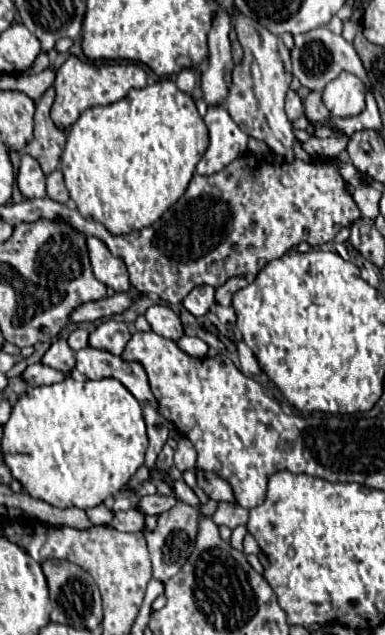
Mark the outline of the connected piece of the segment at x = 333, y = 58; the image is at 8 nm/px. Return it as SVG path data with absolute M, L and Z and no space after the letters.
M318 27L318 29L306 31L306 33L294 35L294 47L292 47L290 55L292 55L292 75L300 81L302 87L308 87L310 91L322 91L326 87L326 83L330 83L334 77L338 77L340 71L350 71L368 83L366 71L362 67L360 57L356 55L352 43L348 43L342 35L332 33L328 27Z

